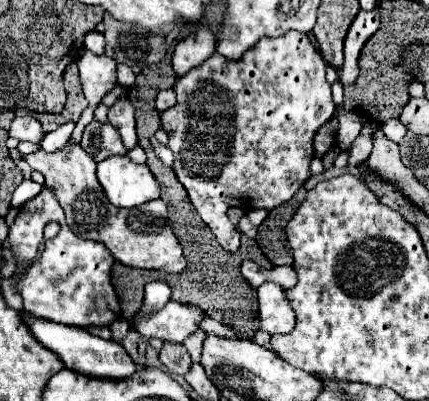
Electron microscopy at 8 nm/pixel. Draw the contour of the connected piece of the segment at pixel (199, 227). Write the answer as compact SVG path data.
M141 93L141 105L139 107L135 105L135 117L137 117L139 145L147 153L147 167L151 169L151 173L155 175L155 179L161 185L161 199L169 205L169 223L171 223L179 243L183 245L185 259L187 259L187 267L179 275L165 275L163 277L163 281L171 287L171 299L179 301L179 303L199 305L205 313L209 313L209 317L233 327L237 331L239 339L251 339L257 333L257 291L243 279L239 265L243 259L253 259L261 267L271 269L273 263L263 255L263 251L259 247L255 249L255 241L251 241L251 245L241 245L241 249L235 253L227 253L225 249L221 249L221 245L213 237L211 229L201 221L201 217L197 217L197 211L193 209L193 205L187 197L187 191L179 183L175 171L161 163L161 159L155 155L155 151L149 143L153 133L161 127L159 113L155 111L155 99Z

